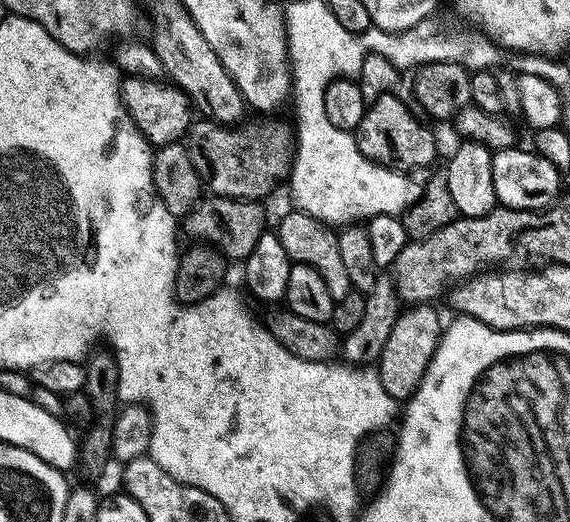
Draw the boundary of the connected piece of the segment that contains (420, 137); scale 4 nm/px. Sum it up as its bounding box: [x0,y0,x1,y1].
[355,95,437,173]

